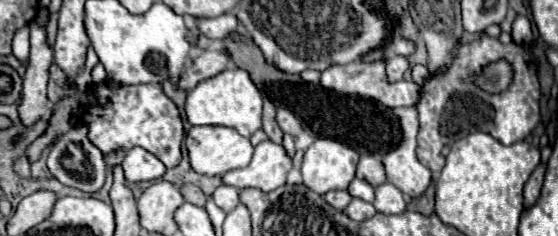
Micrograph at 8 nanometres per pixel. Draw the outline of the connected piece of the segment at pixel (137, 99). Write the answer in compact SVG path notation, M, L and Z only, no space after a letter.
M104 81L96 87L98 105L86 109L82 119L90 127L90 141L102 149L104 155L122 149L128 151L132 147L144 147L154 153L168 169L176 167L182 159L182 137L184 127L176 105L164 95L158 85L116 85L114 81Z

